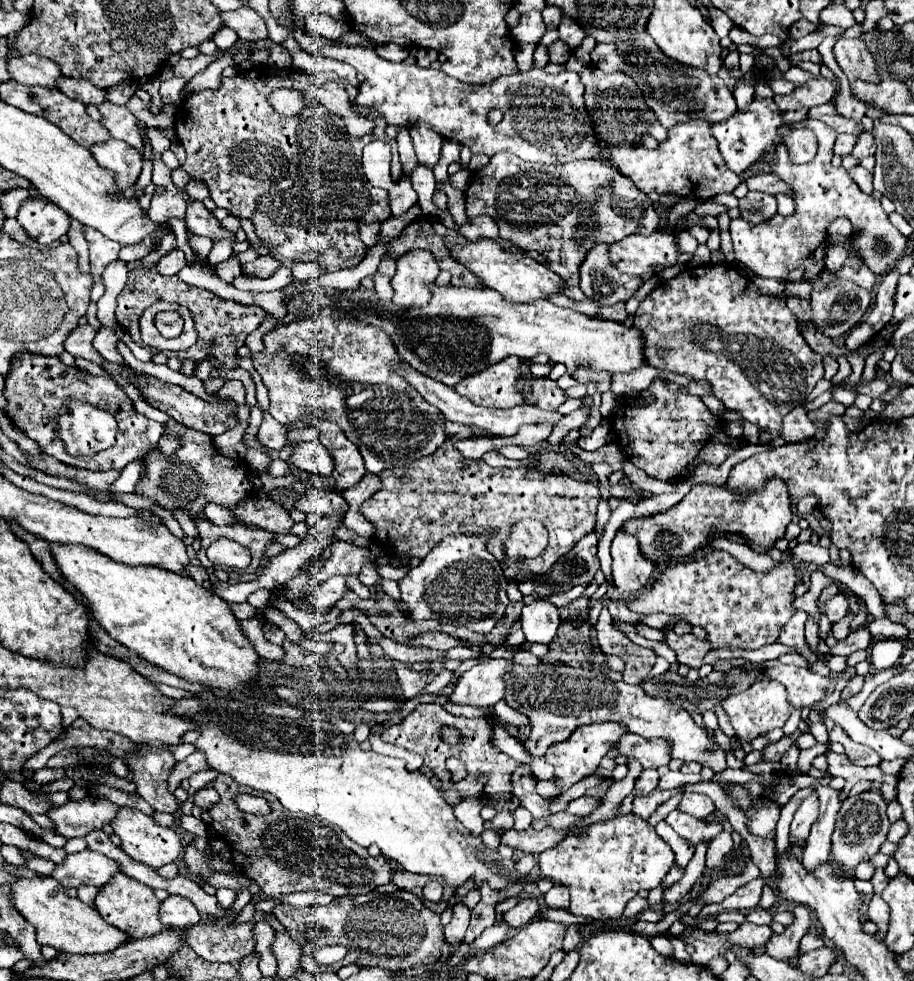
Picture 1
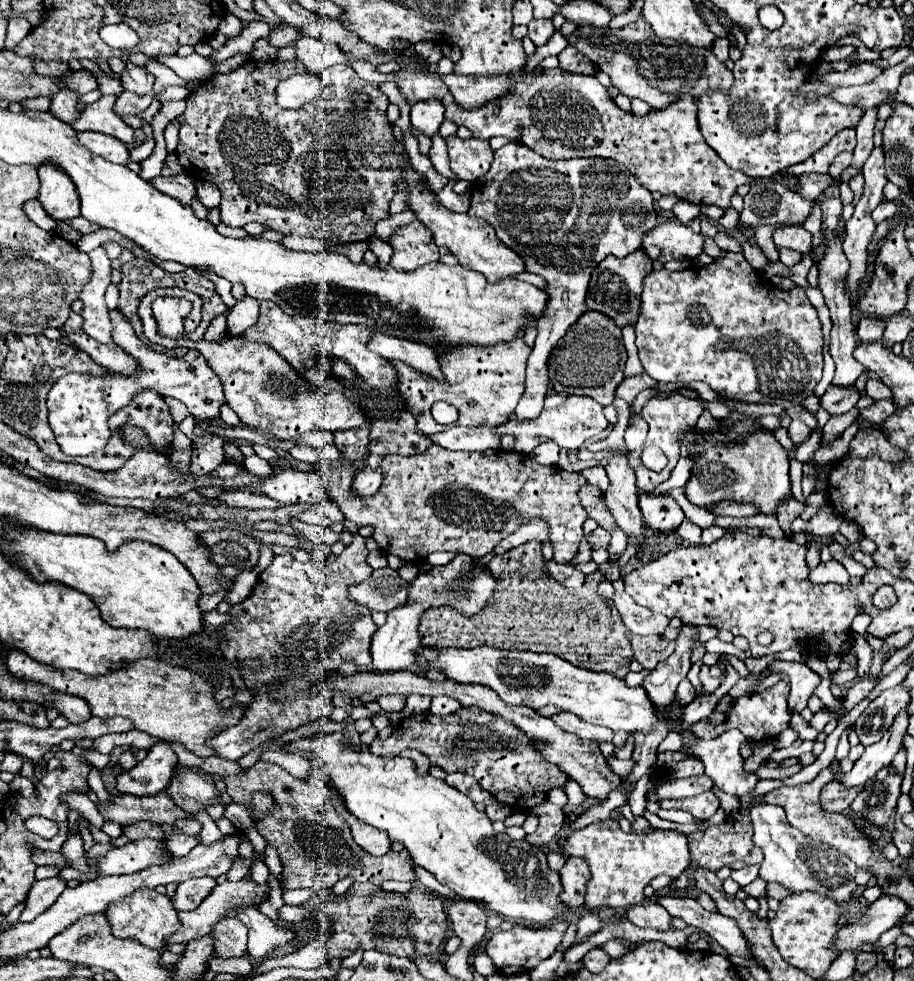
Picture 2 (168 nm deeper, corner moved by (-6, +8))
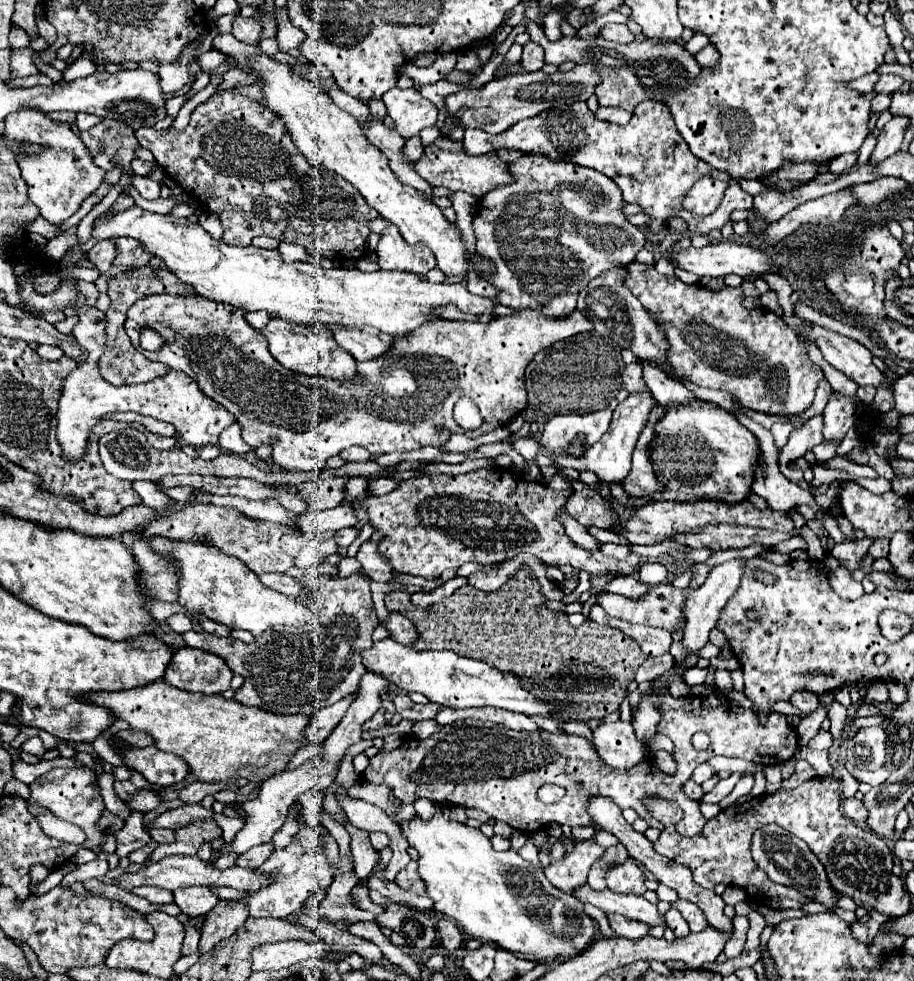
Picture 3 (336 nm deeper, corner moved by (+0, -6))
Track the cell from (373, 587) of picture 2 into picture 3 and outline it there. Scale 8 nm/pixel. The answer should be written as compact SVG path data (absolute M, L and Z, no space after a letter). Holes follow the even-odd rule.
M392 612L388 622L384 622L384 624L386 624L390 636L396 642L404 644L404 646L412 646L418 640L418 632L416 632L414 624L408 618L404 618L402 614L398 614L398 612Z

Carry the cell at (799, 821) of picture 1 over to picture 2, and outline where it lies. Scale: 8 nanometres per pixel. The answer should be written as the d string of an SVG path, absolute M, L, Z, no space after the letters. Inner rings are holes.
M832 780L828 782L824 788L822 788L822 794L820 794L820 804L822 804L822 810L824 812L846 812L850 802L854 800L854 796L860 792L862 788L852 788L850 792L842 788L842 784L838 780Z

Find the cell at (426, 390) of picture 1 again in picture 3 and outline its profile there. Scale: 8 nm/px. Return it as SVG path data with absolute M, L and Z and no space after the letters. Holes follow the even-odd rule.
M332 324L326 328L332 330L334 340L360 362L378 358L380 354L384 354L384 350L392 346L392 336L380 334L378 330L372 330L372 328L358 330L358 328L346 328L340 324Z

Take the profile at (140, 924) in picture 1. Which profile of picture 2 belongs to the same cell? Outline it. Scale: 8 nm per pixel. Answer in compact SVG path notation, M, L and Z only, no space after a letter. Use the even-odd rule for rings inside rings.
M138 888L130 896L112 902L106 908L106 918L112 924L112 934L118 938L134 938L148 948L162 948L166 936L178 930L178 916L170 904L170 898L152 890L152 888Z

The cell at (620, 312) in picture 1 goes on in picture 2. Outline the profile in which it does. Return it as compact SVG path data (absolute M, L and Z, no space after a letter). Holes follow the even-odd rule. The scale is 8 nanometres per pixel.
M588 310L576 324L568 328L564 338L558 340L550 356L550 380L558 394L582 394L594 398L598 404L608 406L614 400L616 386L624 380L626 348L622 342L622 332L612 318L602 312Z

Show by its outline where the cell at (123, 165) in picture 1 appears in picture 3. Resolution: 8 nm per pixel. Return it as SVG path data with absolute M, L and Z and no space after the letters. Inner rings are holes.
M20 108L18 112L12 112L4 118L4 138L14 142L18 148L22 144L38 144L44 146L38 154L22 154L16 152L18 166L22 170L22 178L28 184L28 196L38 206L40 214L60 226L66 218L70 218L80 204L102 184L104 170L96 168L92 158L88 158L88 152L84 150L82 140L78 134L68 126L68 122L58 122L48 118L46 112L36 108Z

